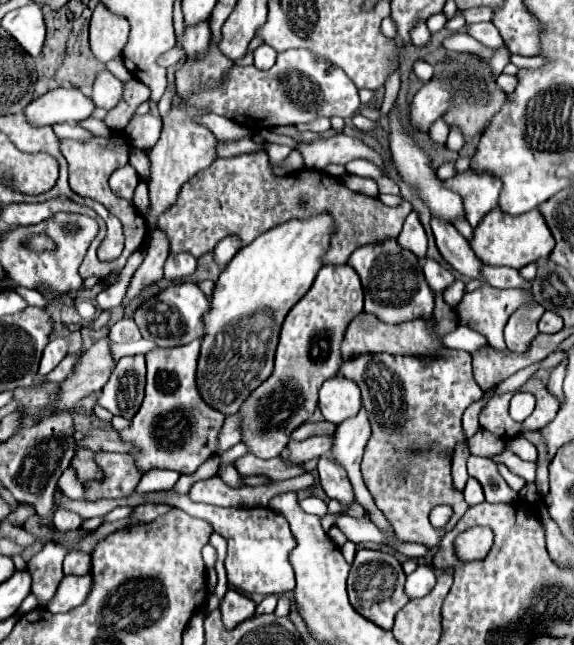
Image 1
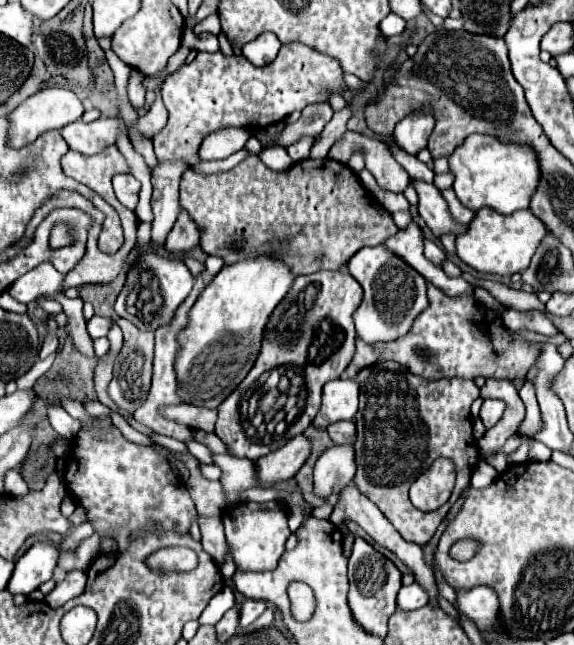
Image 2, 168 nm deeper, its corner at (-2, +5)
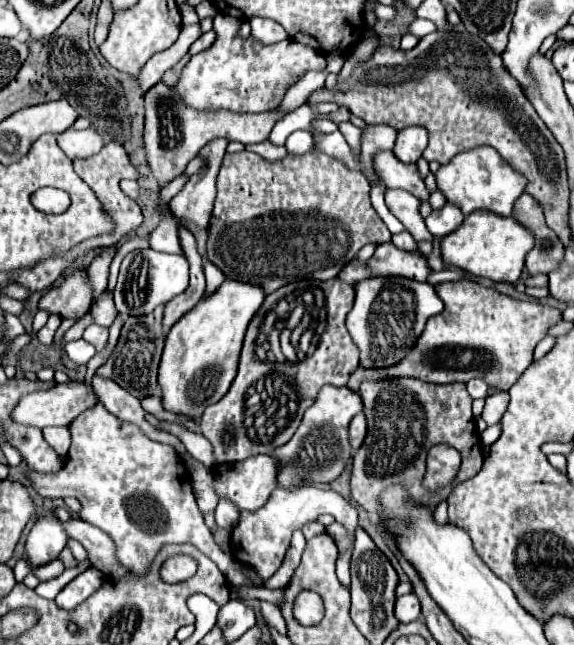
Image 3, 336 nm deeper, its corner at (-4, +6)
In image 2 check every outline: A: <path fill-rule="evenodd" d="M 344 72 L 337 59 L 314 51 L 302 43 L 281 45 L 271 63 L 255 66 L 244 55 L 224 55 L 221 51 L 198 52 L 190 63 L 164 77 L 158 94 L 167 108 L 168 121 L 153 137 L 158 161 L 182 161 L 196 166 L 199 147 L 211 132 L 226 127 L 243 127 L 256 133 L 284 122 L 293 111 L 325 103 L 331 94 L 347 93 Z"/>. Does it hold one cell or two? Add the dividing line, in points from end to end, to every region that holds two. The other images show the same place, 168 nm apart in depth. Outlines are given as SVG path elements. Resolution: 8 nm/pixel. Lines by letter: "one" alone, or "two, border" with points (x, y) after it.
A: one

